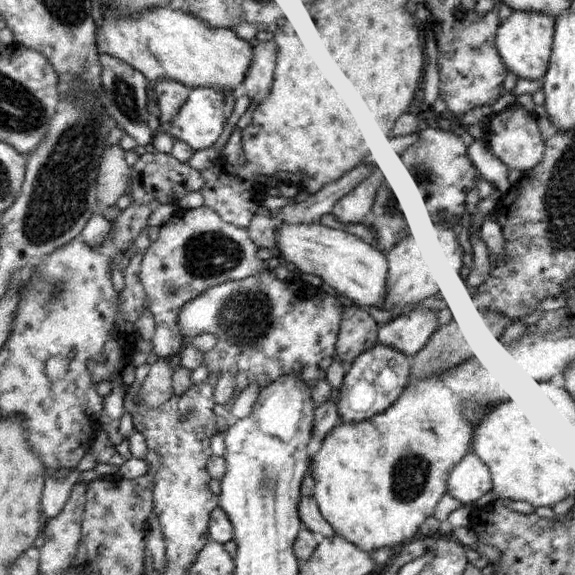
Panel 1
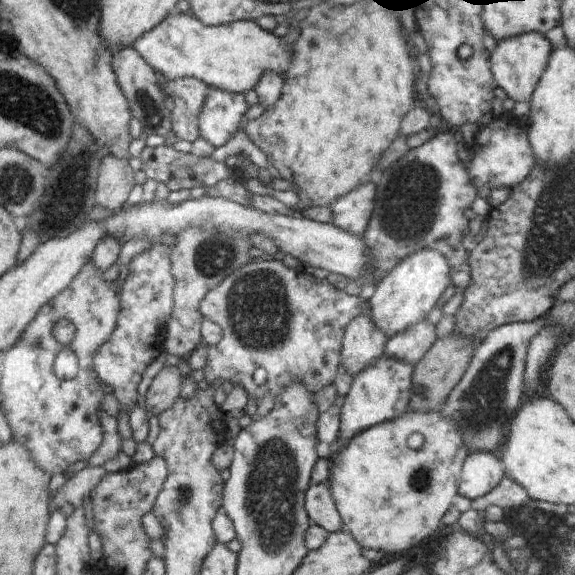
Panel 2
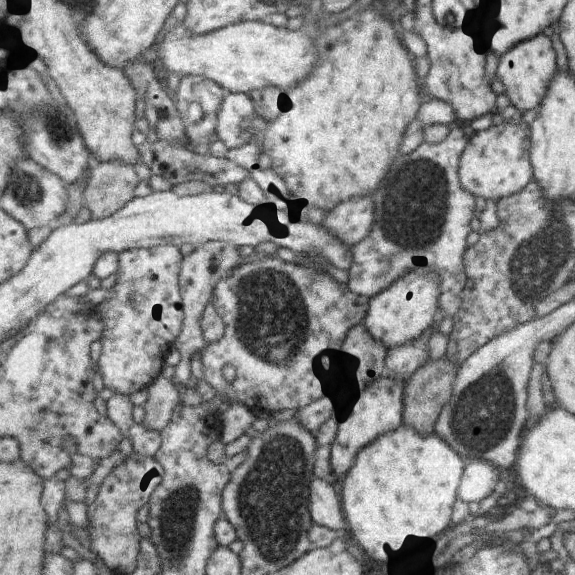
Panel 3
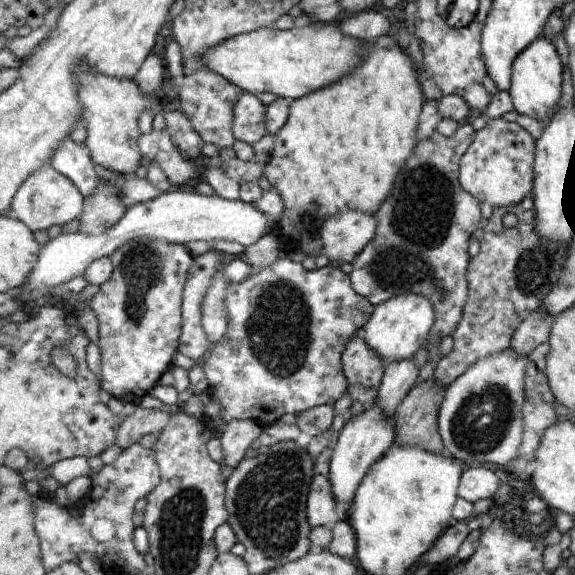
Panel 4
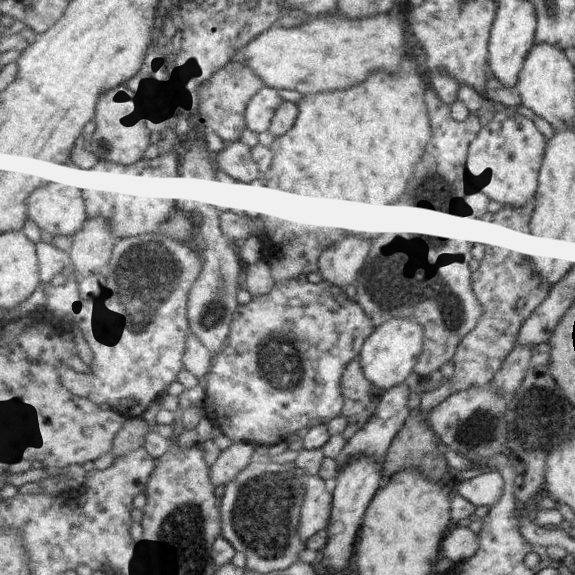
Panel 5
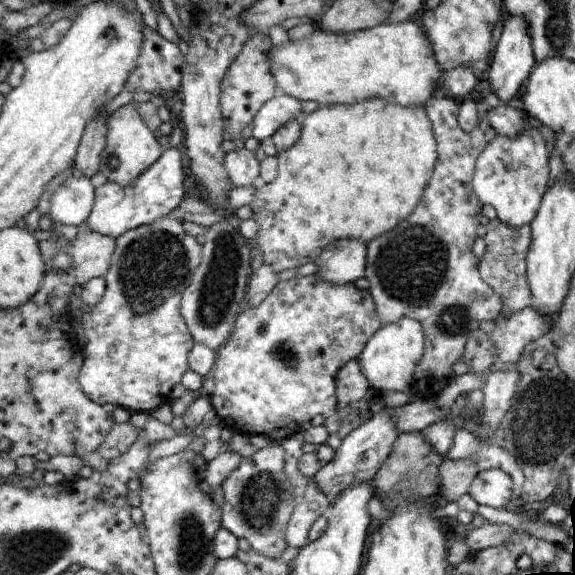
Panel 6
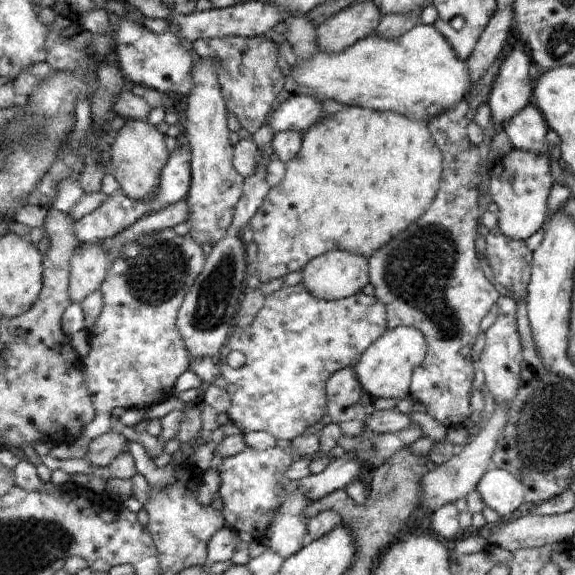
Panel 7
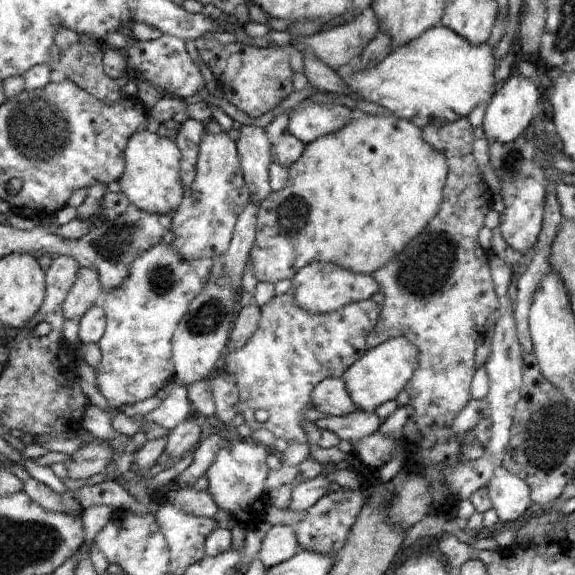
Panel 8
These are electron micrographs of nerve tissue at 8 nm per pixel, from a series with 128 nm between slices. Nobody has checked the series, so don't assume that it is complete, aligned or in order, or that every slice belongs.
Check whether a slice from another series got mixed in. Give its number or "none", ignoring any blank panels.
none

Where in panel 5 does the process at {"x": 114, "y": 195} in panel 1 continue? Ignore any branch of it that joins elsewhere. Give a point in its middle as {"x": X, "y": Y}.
{"x": 91, "y": 247}

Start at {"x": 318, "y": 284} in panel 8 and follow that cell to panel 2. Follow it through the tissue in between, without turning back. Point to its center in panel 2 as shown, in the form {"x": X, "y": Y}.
{"x": 353, "y": 214}

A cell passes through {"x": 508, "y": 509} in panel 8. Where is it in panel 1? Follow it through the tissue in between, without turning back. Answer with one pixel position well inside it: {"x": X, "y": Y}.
{"x": 472, "y": 481}

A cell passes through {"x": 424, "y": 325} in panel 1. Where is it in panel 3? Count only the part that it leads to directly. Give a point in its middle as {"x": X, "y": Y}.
{"x": 404, "y": 361}

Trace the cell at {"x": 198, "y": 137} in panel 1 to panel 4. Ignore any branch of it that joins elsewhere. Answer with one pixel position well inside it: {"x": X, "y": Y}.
{"x": 250, "y": 125}

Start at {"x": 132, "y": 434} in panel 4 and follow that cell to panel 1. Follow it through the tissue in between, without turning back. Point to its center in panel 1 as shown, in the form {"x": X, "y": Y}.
{"x": 158, "y": 389}

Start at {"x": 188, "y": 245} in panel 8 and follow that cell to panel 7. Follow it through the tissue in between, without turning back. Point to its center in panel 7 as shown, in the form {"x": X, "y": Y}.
{"x": 216, "y": 187}

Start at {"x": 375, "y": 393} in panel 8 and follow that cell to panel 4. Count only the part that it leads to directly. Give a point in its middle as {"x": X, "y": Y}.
{"x": 398, "y": 329}

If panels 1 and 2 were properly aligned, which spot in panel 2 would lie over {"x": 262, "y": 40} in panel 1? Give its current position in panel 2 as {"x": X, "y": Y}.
{"x": 271, "y": 34}

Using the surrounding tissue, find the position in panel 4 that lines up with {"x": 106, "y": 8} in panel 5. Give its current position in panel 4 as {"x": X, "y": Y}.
{"x": 105, "y": 12}

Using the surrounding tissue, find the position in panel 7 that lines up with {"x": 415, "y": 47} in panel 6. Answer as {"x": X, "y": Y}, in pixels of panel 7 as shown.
{"x": 415, "y": 47}

